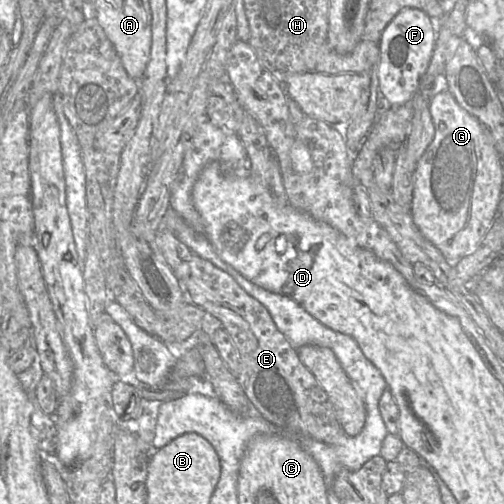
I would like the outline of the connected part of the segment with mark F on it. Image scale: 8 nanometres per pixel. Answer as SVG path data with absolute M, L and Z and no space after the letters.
M416 8L401 10L383 30L379 42L379 89L391 106L411 101L419 90L436 42L437 24L424 11Z

